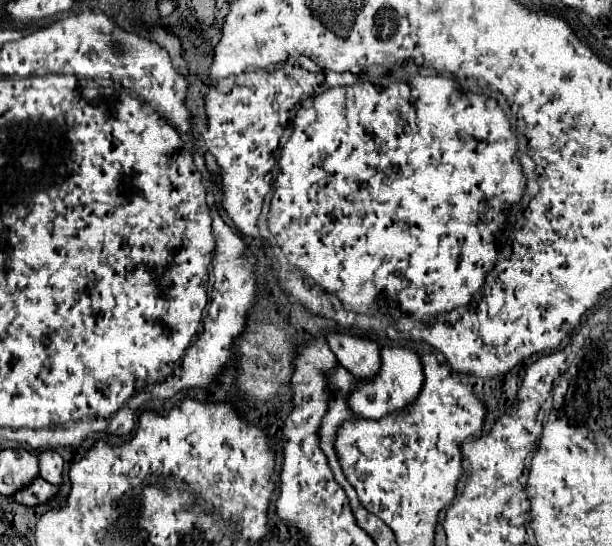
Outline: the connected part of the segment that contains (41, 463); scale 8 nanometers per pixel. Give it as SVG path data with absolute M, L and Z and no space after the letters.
M40 451L38 453L38 467L40 467L40 477L42 479L46 479L52 485L62 483L64 459L56 451Z

